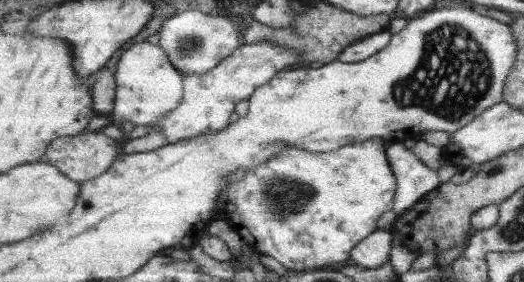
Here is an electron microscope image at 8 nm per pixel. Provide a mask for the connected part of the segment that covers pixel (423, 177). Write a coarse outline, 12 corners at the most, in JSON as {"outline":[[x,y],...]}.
{"outline":[[390,142],[392,211],[402,215],[439,183],[402,142]]}

